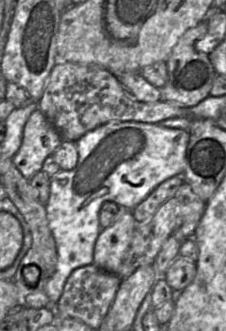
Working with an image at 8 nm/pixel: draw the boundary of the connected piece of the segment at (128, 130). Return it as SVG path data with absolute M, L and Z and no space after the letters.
M111 121L88 131L76 141L79 155L77 165L72 170L60 169L51 177L50 195L45 205L49 228L57 248L56 269L43 290L50 300L49 307L55 311L70 274L77 268L93 263L95 243L102 230L99 221L102 204L112 201L132 211L162 182L183 175L189 140L190 133L183 129L168 128L158 123Z

